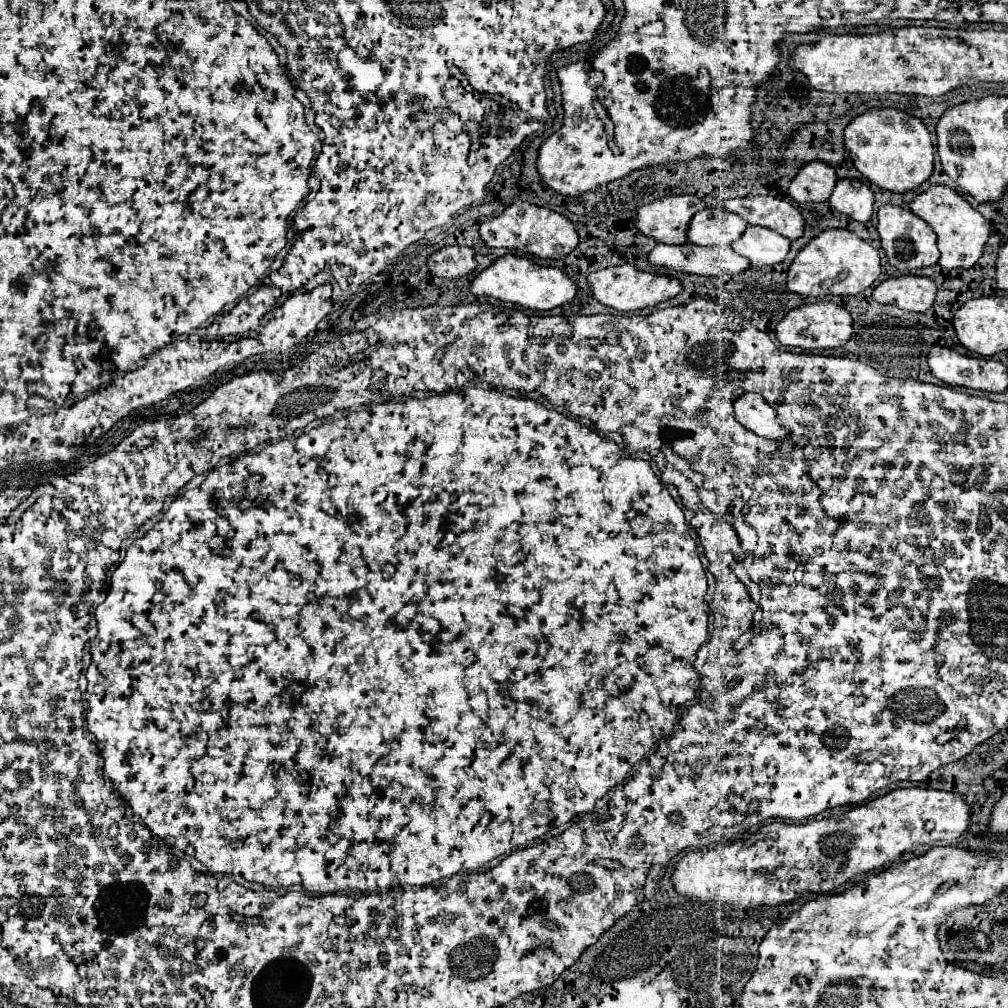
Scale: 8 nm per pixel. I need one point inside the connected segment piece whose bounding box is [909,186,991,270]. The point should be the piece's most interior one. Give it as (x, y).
(961, 231)

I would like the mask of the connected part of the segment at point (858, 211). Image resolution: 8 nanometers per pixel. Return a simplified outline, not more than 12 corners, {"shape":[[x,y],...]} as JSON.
{"shape":[[839,180],[829,204],[867,222],[873,192],[859,180]]}

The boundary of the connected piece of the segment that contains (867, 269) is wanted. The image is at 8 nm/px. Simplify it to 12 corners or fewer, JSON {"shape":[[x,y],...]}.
{"shape":[[825,230],[793,260],[803,298],[855,296],[881,272],[879,252]]}

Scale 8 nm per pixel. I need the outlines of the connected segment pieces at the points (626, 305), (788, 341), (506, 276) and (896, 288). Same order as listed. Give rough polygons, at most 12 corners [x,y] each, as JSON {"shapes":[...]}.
{"shapes":[[[631,264],[591,272],[601,304],[653,308],[683,290],[677,278]],[[833,302],[793,308],[775,328],[783,346],[839,348],[853,326]],[[507,254],[479,272],[475,296],[531,310],[571,302],[561,268]],[[925,276],[881,282],[873,300],[909,312],[925,312],[935,282]]]}

